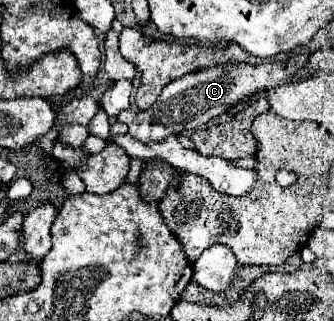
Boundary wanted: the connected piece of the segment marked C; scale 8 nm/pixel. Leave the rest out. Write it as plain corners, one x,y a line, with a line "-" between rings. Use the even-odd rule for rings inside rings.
295,55
287,61
277,61
277,63
263,63
263,65
247,65
247,63
231,63
227,67
209,67
191,75
181,77
179,81
169,83
159,99
153,103
151,109
147,111
121,111
119,113
119,121
127,123
129,127
129,135
135,137
137,141
144,144
161,143
163,139
167,139
167,135
175,135
181,133
183,129
194,130
197,127
211,121
217,115
223,115
233,103
237,103
239,99
255,93
255,91
263,91
281,83
287,83
299,67
303,67
307,63
305,55

